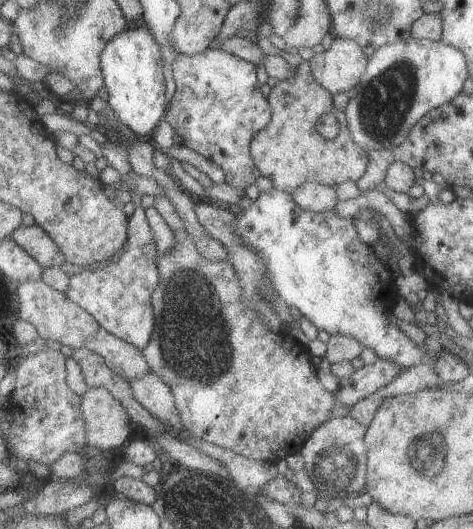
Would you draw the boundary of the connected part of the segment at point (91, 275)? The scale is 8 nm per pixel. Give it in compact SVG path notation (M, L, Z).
M142 204L131 217L128 249L119 262L74 275L67 294L90 311L108 331L145 350L152 343L157 330L157 311L153 297L163 280L159 258L154 229Z

